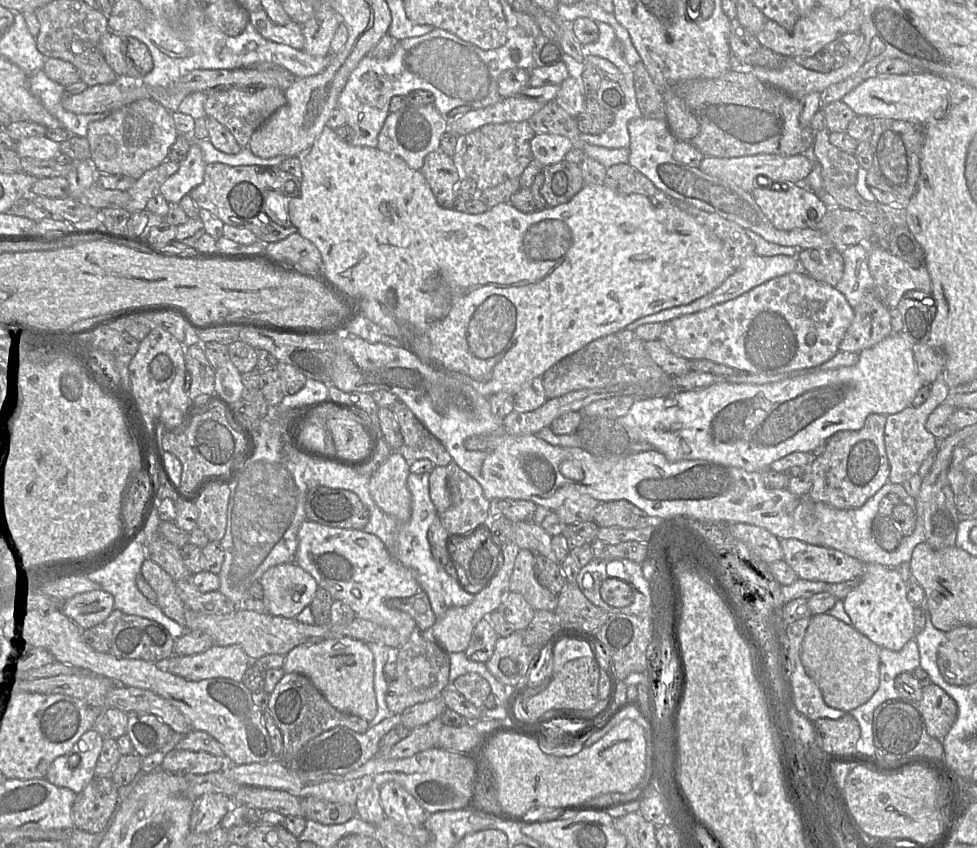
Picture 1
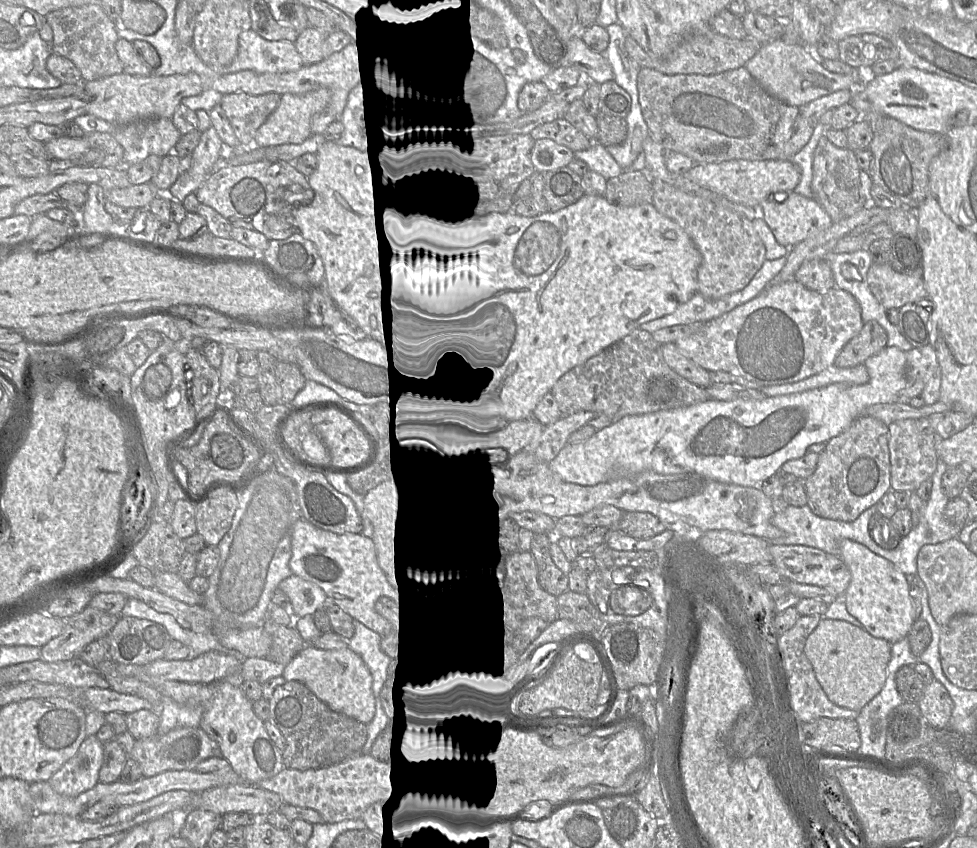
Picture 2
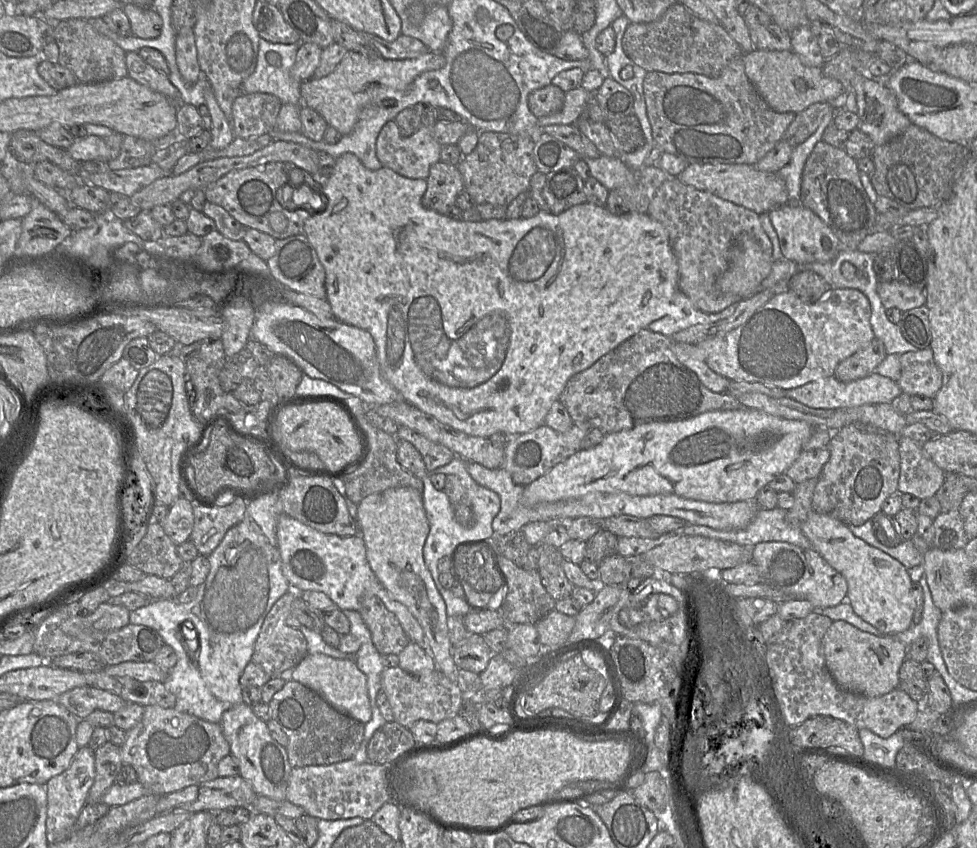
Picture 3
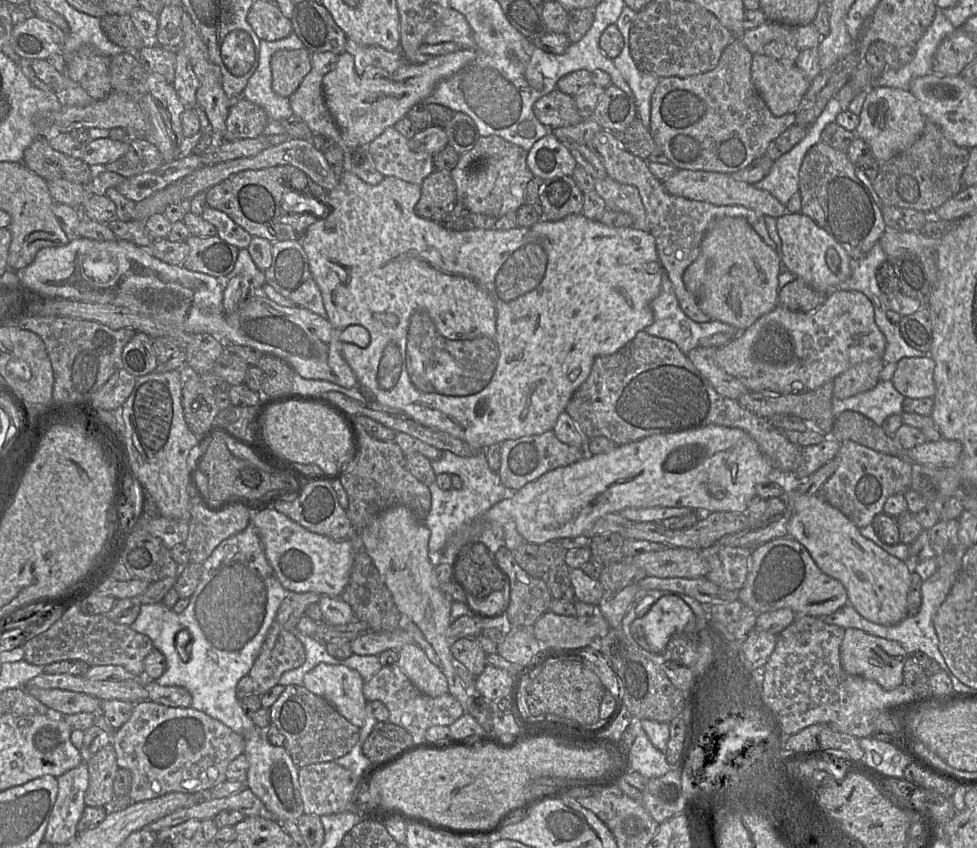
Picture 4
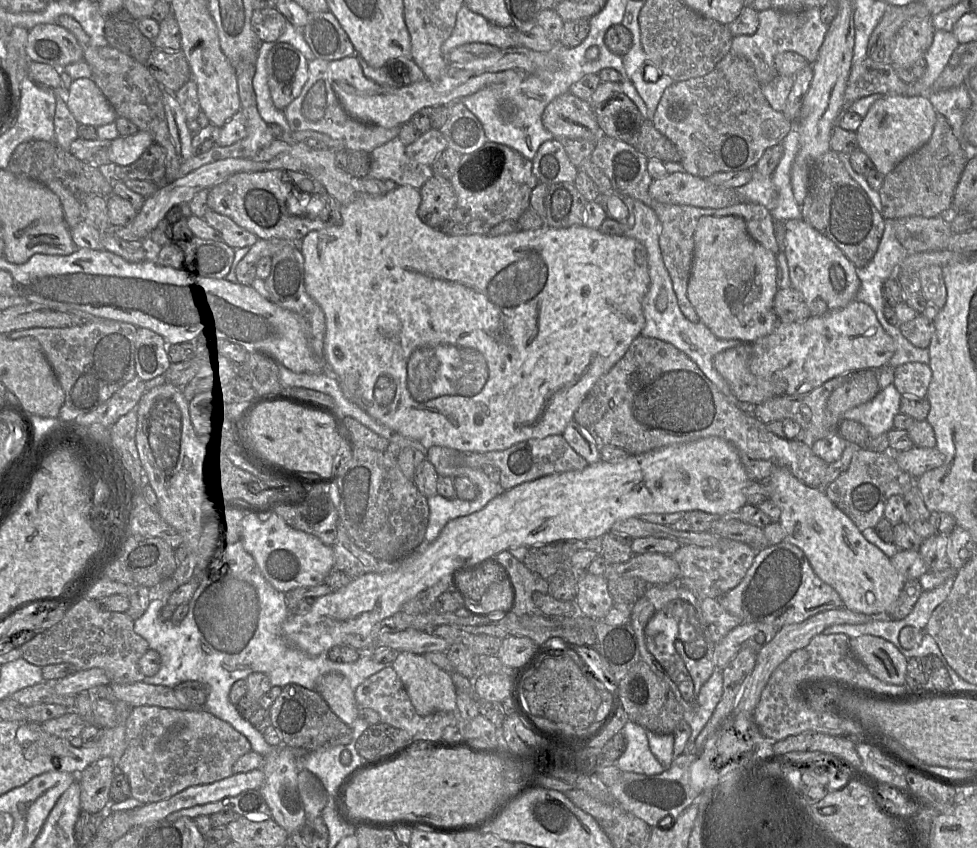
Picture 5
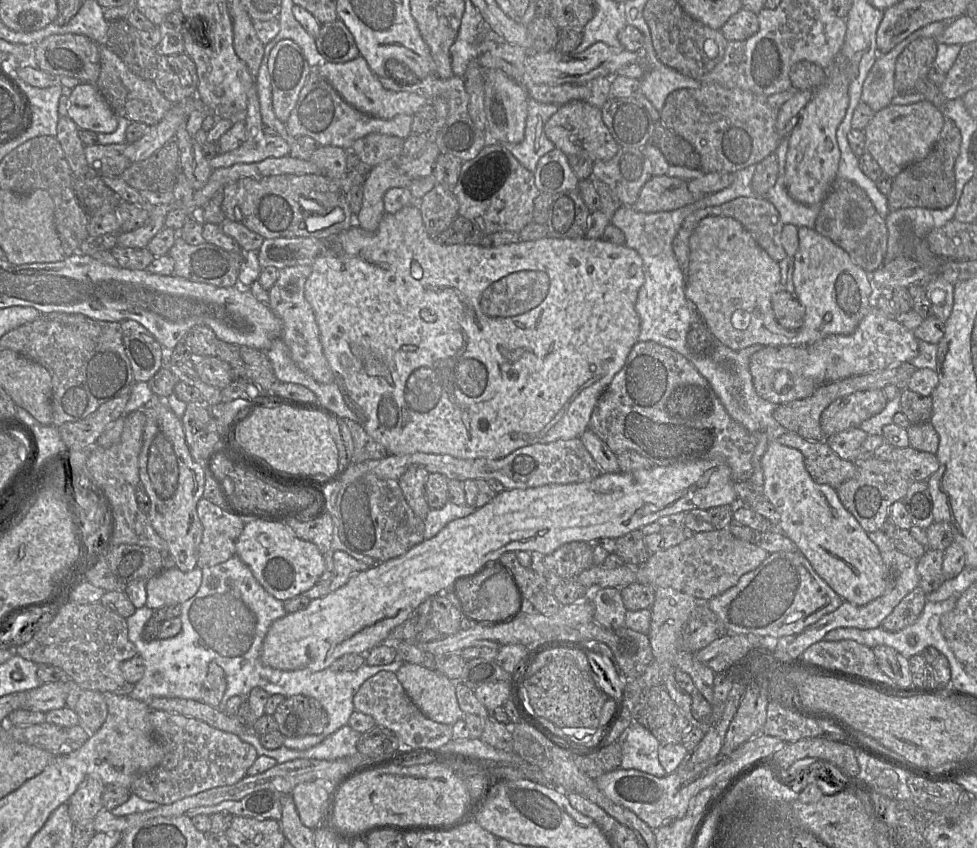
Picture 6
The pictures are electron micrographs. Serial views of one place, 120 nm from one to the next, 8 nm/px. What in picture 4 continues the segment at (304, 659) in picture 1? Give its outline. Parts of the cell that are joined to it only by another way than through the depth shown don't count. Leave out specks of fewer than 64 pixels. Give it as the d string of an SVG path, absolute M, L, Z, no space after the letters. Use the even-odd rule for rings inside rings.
M320 663L304 675L303 685L324 698L353 725L362 728L367 700L363 694L365 680L345 665Z

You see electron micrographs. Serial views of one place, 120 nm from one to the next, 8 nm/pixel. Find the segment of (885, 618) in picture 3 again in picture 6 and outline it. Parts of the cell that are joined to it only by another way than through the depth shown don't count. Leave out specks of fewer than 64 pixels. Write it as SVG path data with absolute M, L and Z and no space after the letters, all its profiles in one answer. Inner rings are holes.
M770 439L761 458L764 476L762 496L780 515L778 530L793 541L809 561L815 572L846 602L863 606L882 596L886 589L885 565L878 547L869 539L868 533L854 516L842 505L836 489L813 481L806 470L802 453Z

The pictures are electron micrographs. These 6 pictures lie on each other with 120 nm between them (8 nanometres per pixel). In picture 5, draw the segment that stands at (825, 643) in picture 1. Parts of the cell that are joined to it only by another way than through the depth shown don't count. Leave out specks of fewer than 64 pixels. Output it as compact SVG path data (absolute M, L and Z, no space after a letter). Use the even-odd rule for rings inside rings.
M872 635L850 638L853 656L882 682L906 684L908 659L890 641Z

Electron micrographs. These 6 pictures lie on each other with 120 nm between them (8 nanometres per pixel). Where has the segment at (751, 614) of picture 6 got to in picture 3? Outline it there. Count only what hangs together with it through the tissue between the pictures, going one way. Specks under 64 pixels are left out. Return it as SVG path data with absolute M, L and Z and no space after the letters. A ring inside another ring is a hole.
M762 542L753 547L752 562L759 570L761 583L786 597L808 600L816 610L837 606L847 598L848 585L844 576L814 549L786 542Z

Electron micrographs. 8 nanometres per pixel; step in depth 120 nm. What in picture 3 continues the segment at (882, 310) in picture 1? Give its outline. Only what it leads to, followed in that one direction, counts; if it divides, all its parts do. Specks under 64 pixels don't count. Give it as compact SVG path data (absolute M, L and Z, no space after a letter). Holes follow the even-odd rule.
M875 338L866 347L840 362L834 376L841 382L852 382L875 372L887 356L882 341Z

